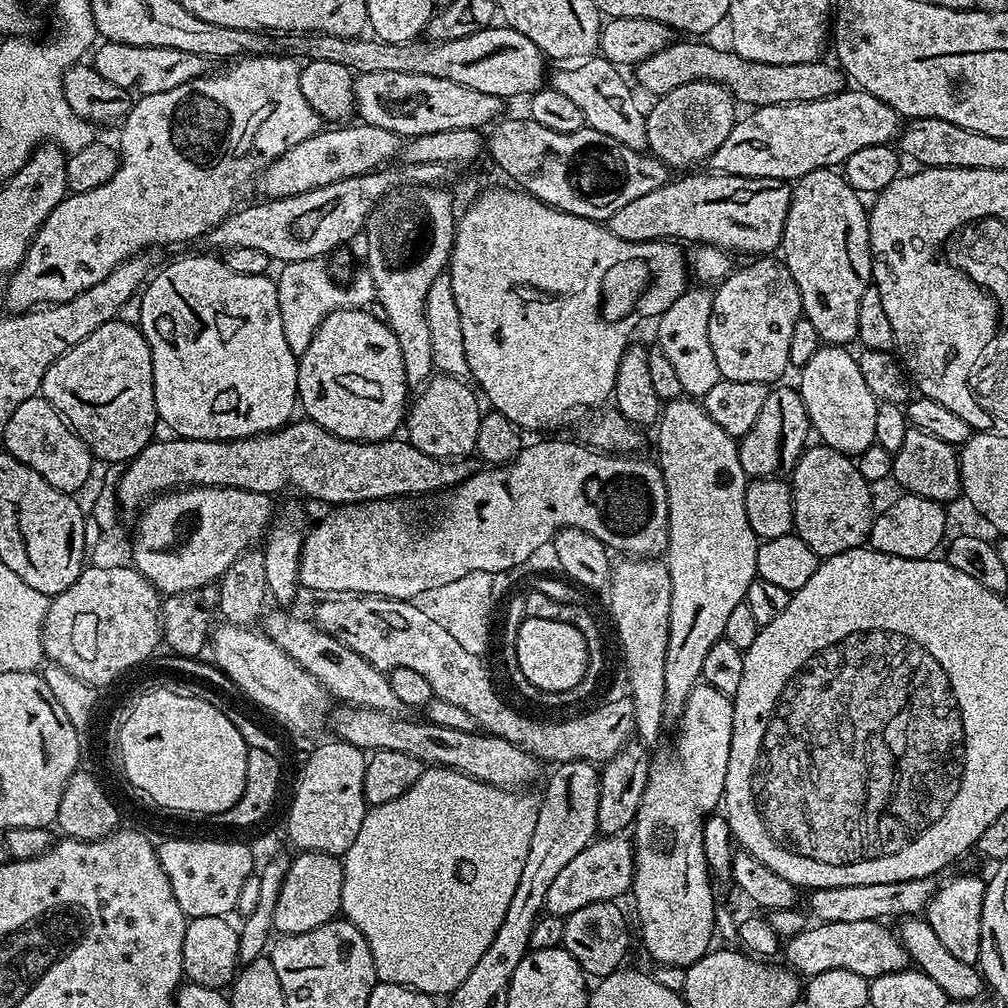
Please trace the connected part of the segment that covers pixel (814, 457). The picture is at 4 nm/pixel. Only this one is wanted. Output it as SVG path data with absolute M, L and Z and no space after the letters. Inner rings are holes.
M809 446L804 449L799 462L790 473L792 490L792 522L795 535L810 546L820 558L842 554L851 548L859 548L869 539L874 517L869 482L857 468L857 461L844 456L838 450L823 446Z

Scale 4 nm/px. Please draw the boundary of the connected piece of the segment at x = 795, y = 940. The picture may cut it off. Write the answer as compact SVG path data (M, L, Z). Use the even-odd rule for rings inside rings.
M878 920L829 924L816 922L789 939L782 956L804 978L822 974L822 970L854 970L854 974L862 974L871 982L879 976L905 971L910 964L908 951L902 946L899 935L893 929L891 932L886 925Z

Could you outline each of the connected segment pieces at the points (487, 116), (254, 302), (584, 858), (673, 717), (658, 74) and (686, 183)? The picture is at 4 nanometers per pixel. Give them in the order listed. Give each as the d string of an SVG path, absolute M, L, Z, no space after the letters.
M402 71L359 73L355 86L356 112L368 125L380 126L396 136L412 139L422 134L452 129L481 129L500 110L503 101L496 95L481 94L450 79Z
M184 256L164 269L157 271L147 281L140 301L142 302L142 318L139 322L141 334L150 346L150 358L154 362L154 402L156 414L161 425L169 428L169 433L186 440L241 440L251 436L259 436L262 432L277 432L293 419L298 408L298 358L292 353L290 342L286 342L286 330L282 326L282 310L278 306L278 290L275 279L271 275L251 276L250 274L234 274L223 259L212 256Z
M624 834L601 835L576 854L569 865L554 878L553 885L546 894L545 913L549 916L570 918L583 906L594 902L619 901L619 896L629 895L635 869L636 853L632 851L631 839Z
M685 396L663 405L656 430L660 452L658 463L667 490L668 544L664 551L664 563L671 578L663 720L665 725L672 726L680 720L686 699L701 679L702 665L710 647L723 639L727 618L734 607L743 603L750 583L757 579L760 540L747 521L745 494L749 477L742 468L737 439L726 434L699 401Z
M680 38L666 50L650 54L643 62L635 65L636 80L652 95L659 98L678 90L686 82L709 80L722 86L741 105L770 106L790 102L814 102L818 98L837 96L846 88L846 77L835 63L823 64L823 59L799 62L794 65L771 65L767 62L747 61L727 47L715 48L712 44L700 44L696 38Z
M696 174L681 175L684 176L681 180L669 179L668 183L658 186L658 190L650 190L650 194L642 194L642 198L634 198L634 202L629 202L627 206L614 210L614 214L610 214L610 218L606 221L606 227L626 242L696 240L692 242L713 244L715 248L723 248L732 254L737 254L736 252L772 254L781 247L783 228L786 226L787 211L790 210L793 190L793 185L789 181L778 178L742 178L719 174L692 175Z

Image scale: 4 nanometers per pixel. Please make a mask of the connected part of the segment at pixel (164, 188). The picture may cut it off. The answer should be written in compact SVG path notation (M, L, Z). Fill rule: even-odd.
M291 55L246 56L229 63L227 68L228 72L220 72L217 76L205 74L182 86L174 86L174 90L166 90L162 94L141 96L133 103L132 109L122 121L124 129L120 132L120 144L118 143L120 165L117 166L116 172L105 184L98 186L98 190L73 192L65 195L64 200L58 202L58 206L54 206L54 210L50 210L50 214L36 231L36 236L32 240L32 245L28 247L24 261L16 267L15 272L7 277L8 289L5 290L4 296L8 299L7 311L9 313L27 312L37 306L55 306L72 300L78 294L90 290L90 286L102 282L102 278L110 275L124 260L129 260L131 256L147 253L152 250L148 248L154 247L155 244L184 244L187 240L198 239L199 236L200 239L207 237L210 229L221 224L227 216L236 211L238 205L243 201L240 199L243 198L248 183L251 180L253 183L267 165L273 164L278 157L286 154L286 150L290 150L290 146L298 146L298 142L306 142L306 138L321 131L322 121L319 114L310 106L310 102L306 102L306 98L302 98L301 65Z

